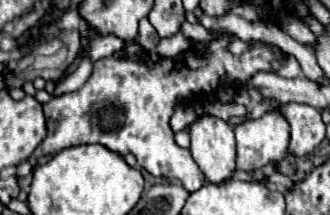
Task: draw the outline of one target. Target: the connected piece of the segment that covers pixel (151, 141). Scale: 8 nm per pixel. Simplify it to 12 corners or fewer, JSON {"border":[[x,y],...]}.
{"border":[[264,43],[96,61],[42,105],[32,159],[80,143],[132,153],[186,191],[206,183],[168,127],[174,103],[282,67]]}

